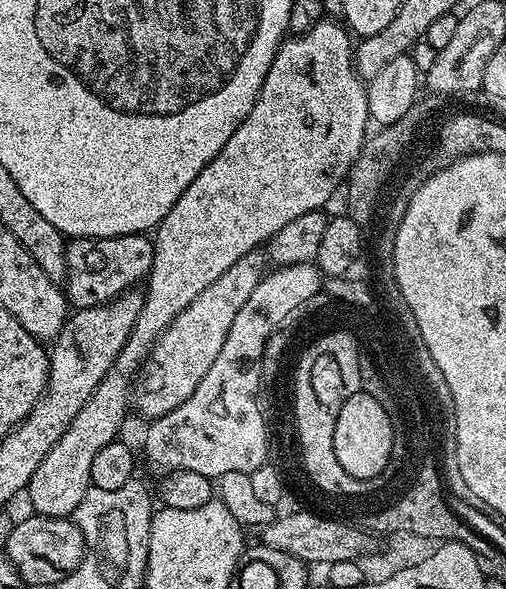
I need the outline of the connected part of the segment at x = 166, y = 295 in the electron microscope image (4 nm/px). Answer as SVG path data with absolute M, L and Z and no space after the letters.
M321 19L306 33L290 35L283 40L282 45L272 59L272 67L268 67L268 75L264 75L264 83L260 87L260 95L256 95L256 99L252 103L252 111L248 111L248 115L242 120L240 127L236 127L236 131L232 131L232 139L228 139L228 143L224 143L224 147L208 162L204 167L204 171L200 171L200 175L196 175L196 179L192 179L192 183L188 183L184 195L180 195L180 199L176 199L176 203L172 203L172 211L168 211L168 215L164 215L164 219L157 229L153 230L154 258L152 259L150 276L144 282L144 296L140 307L140 315L136 315L136 327L132 327L132 335L128 335L128 339L124 343L120 355L116 355L108 375L104 375L104 379L100 379L96 391L90 396L88 403L84 403L84 407L80 407L76 419L72 419L68 431L64 431L64 435L60 435L60 440L52 446L52 451L48 451L48 455L44 455L40 467L36 467L36 475L32 475L29 485L24 490L25 496L30 496L30 505L34 508L31 510L37 516L70 517L76 511L76 507L80 507L80 499L84 499L84 495L92 488L90 476L92 475L93 459L107 443L119 440L121 433L118 432L121 431L122 424L126 421L126 408L129 410L132 405L132 382L135 380L140 366L145 362L151 347L156 343L156 339L170 326L172 319L176 319L176 315L180 315L180 311L184 311L184 307L188 307L188 303L192 303L192 299L196 299L196 295L200 295L200 291L204 291L204 287L216 283L216 279L220 279L220 275L224 275L224 271L228 271L228 267L232 267L232 263L236 263L236 259L240 259L244 255L255 252L259 247L265 246L270 238L276 235L276 231L280 231L280 227L292 223L292 219L300 219L300 215L305 213L319 212L323 208L322 204L337 189L339 192L340 186L350 176L350 168L354 165L354 160L362 149L362 143L368 136L366 125L368 126L370 121L370 112L368 111L368 99L366 98L366 85L354 69L354 45L352 40L350 41L351 34L341 24L339 24L340 26L338 24L339 22L334 19Z

